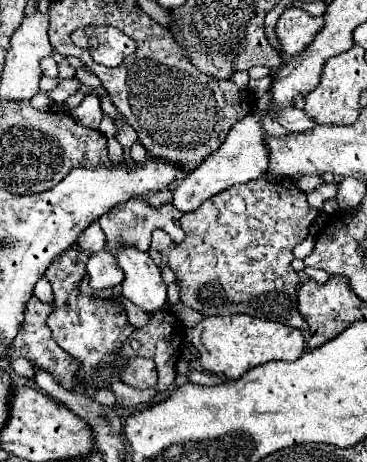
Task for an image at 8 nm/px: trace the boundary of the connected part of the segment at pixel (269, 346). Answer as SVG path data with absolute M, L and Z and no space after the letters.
M244 314L236 316L214 316L204 318L196 326L186 329L187 342L198 350L198 362L202 370L218 376L226 376L228 380L238 380L244 372L254 366L266 364L270 360L296 360L304 352L304 334L296 328L290 328L280 322L260 320Z

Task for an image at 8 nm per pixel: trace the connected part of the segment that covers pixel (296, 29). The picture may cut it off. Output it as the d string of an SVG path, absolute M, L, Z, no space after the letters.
M302 8L286 10L280 16L280 22L276 26L276 34L280 38L282 50L286 56L300 54L324 28L324 16L310 16Z

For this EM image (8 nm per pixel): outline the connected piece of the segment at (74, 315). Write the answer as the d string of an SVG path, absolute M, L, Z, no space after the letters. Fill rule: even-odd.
M72 246L48 268L46 278L54 288L54 310L48 316L48 328L52 330L52 338L56 338L56 344L60 344L60 348L64 348L74 360L80 362L74 378L88 396L94 396L98 390L108 390L112 378L122 378L122 382L134 388L152 388L156 384L154 360L138 356L128 358L126 362L126 358L120 354L120 346L136 330L136 326L128 322L126 310L120 310L120 304L116 304L112 298L86 296L80 292L80 282L86 274L86 262L90 256L90 250ZM114 358L120 358L120 370L116 370Z

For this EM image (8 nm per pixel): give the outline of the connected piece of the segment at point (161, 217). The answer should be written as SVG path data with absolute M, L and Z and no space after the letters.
M136 198L136 200L132 200L132 202L126 202L124 206L116 206L116 210L110 210L110 212L104 214L98 222L100 222L100 226L102 226L104 234L106 234L106 248L114 248L112 254L116 254L116 250L118 250L120 246L124 246L124 244L132 244L132 246L136 246L138 250L144 250L144 252L146 252L146 250L150 248L150 236L152 236L152 232L154 232L156 228L168 230L170 236L174 238L174 242L180 242L180 240L184 238L182 228L174 224L180 216L182 216L182 214L176 212L176 208L170 206L170 204L164 204L164 206L154 208L154 206L148 204L148 200Z

